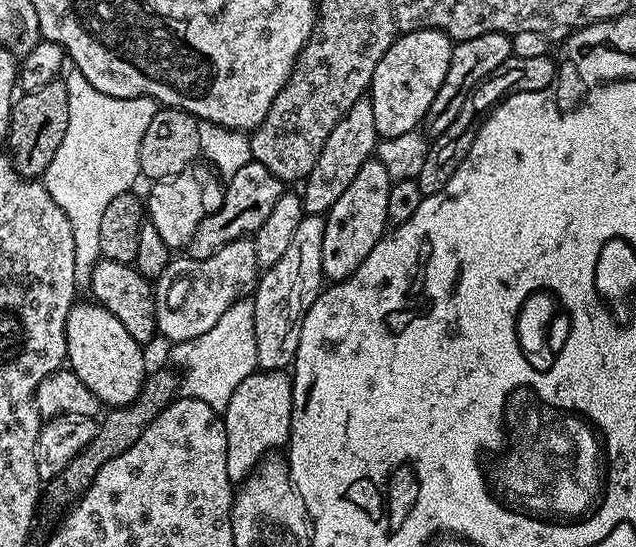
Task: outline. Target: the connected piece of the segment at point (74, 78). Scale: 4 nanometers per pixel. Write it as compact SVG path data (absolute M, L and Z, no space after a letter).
M72 69L66 72L65 82L69 93L69 125L65 125L65 138L49 161L49 169L41 177L49 197L61 205L65 217L69 217L69 225L73 225L73 249L75 250L75 278L80 284L91 282L91 274L95 262L101 258L101 216L104 215L109 201L113 197L121 197L132 190L135 182L141 179L138 165L138 154L141 139L145 129L149 126L157 110L154 99L149 97L133 97L132 99L118 99L109 97L105 93L97 93L89 81L85 81L82 71Z

